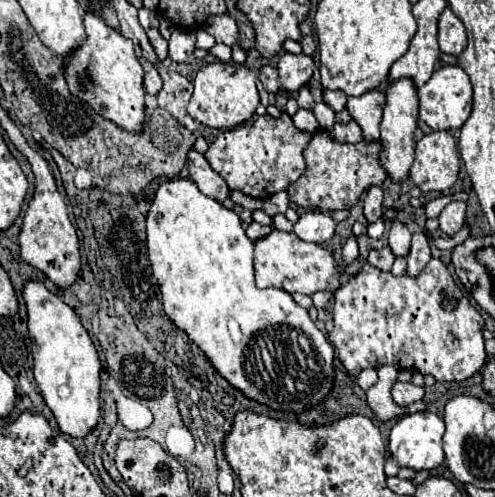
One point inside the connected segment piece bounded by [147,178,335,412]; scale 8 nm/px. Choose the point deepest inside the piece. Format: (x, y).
(260, 341)

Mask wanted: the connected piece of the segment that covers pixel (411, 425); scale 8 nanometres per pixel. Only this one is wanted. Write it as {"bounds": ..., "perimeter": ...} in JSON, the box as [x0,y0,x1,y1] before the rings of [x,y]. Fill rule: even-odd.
{"bounds":[389,412,445,470],"perimeter":[[[417,412],[417,414],[409,414],[397,420],[397,424],[391,430],[389,436],[389,450],[391,456],[397,460],[399,466],[407,466],[413,470],[433,470],[439,464],[443,464],[445,454],[441,448],[441,438],[445,434],[445,422],[433,414],[433,412]]]}

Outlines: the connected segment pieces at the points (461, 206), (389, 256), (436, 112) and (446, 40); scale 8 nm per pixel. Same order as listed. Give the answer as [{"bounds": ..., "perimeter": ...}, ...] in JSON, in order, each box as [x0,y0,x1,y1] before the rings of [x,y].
[{"bounds":[439,200,467,236],"perimeter":[[[455,200],[449,202],[439,214],[439,228],[447,236],[453,236],[455,232],[459,232],[461,226],[465,224],[465,210],[467,210],[465,202],[455,202]]]},{"bounds":[367,246,395,270],"perimeter":[[[385,246],[385,248],[381,248],[381,250],[371,250],[367,260],[369,260],[369,264],[373,264],[373,266],[377,266],[377,268],[381,268],[381,270],[391,270],[391,266],[393,266],[393,262],[395,262],[395,256],[393,256],[393,252],[389,250],[389,246]]]},{"bounds":[417,66,473,130],"perimeter":[[[443,66],[433,72],[433,76],[417,90],[419,94],[419,118],[433,130],[455,130],[461,128],[473,106],[473,88],[469,86],[469,76],[461,66]]]},{"bounds":[439,8,467,56],"perimeter":[[[445,8],[439,18],[439,48],[445,54],[459,56],[467,46],[467,34],[463,22],[451,12],[451,8]]]}]

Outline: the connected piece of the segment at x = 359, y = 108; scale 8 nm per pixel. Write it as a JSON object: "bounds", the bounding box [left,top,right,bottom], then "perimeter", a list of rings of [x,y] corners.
{"bounds":[347,90,385,142],"perimeter":[[[377,90],[347,100],[347,110],[351,118],[361,126],[363,138],[367,142],[379,142],[379,124],[383,116],[383,106],[385,106],[385,94]]]}

